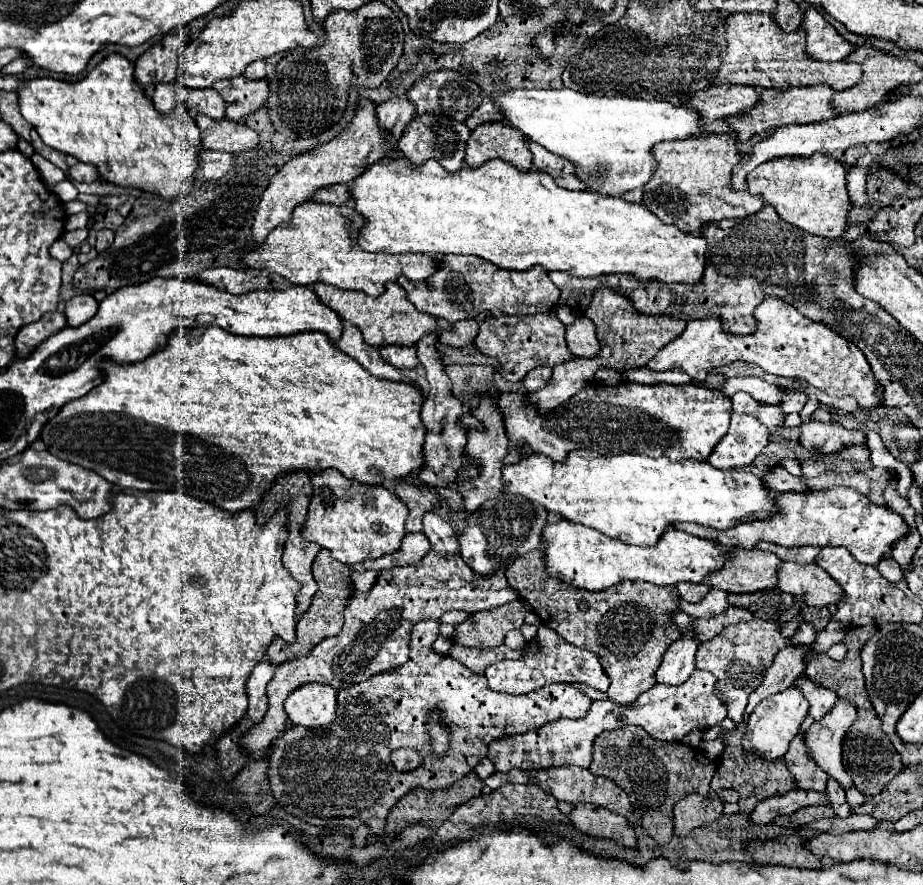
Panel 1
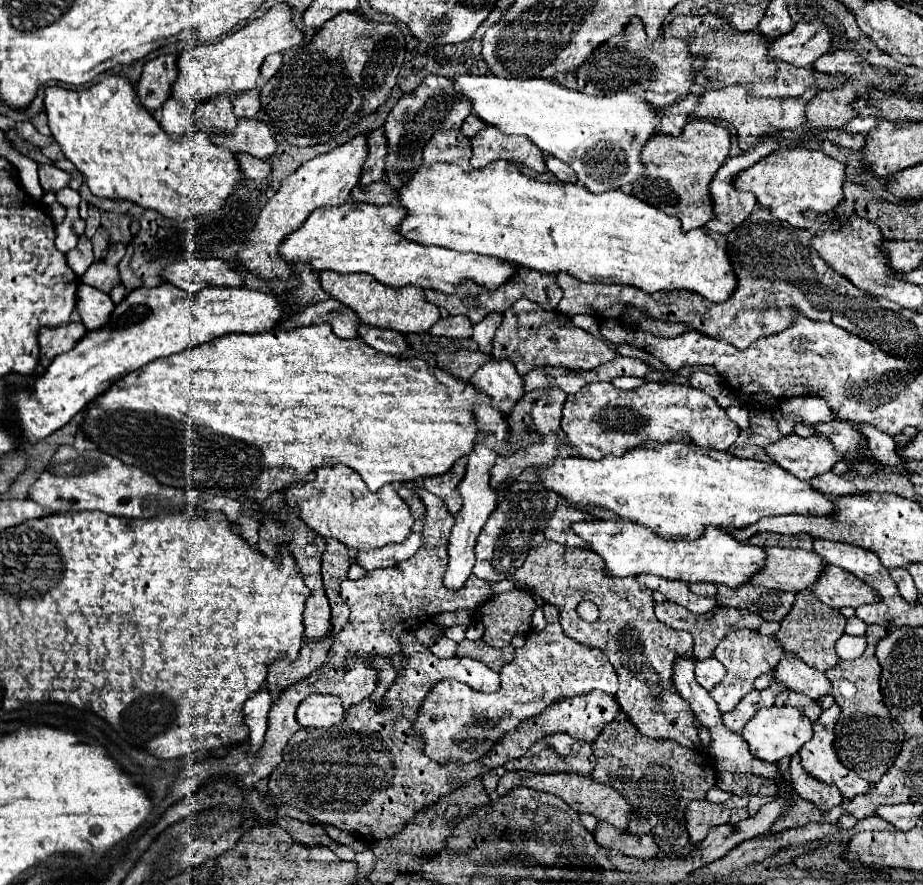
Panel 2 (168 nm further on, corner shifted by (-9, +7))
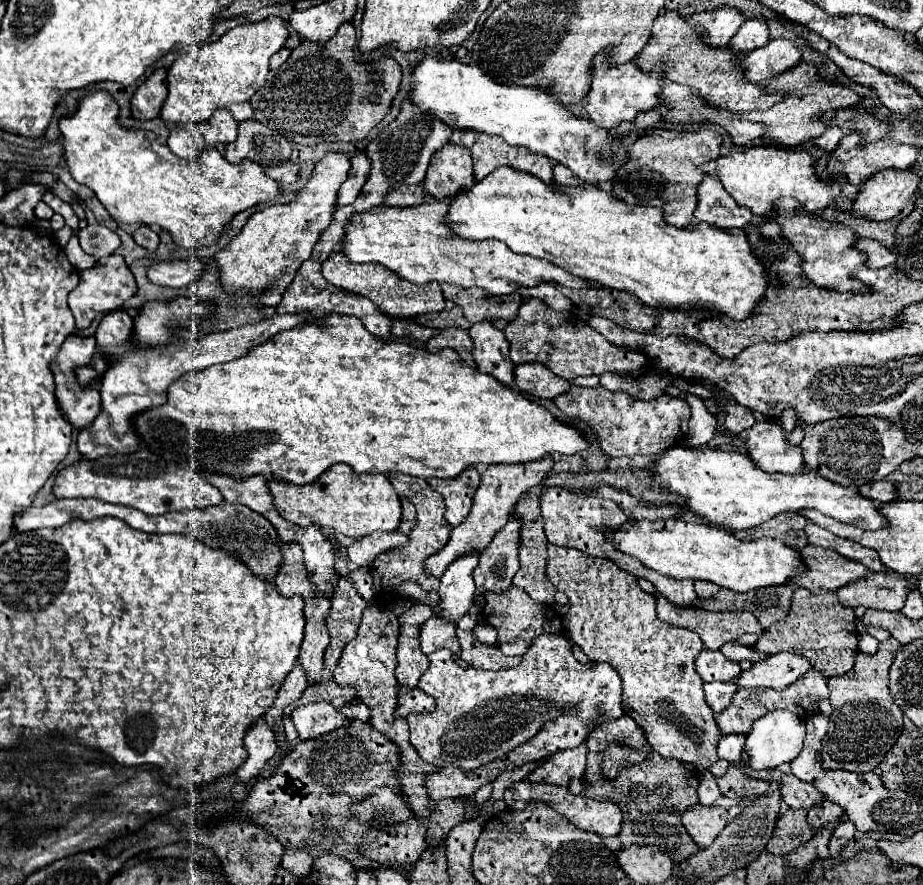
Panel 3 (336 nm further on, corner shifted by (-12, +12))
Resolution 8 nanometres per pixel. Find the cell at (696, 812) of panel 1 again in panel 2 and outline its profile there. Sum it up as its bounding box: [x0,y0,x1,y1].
[685,801,729,845]

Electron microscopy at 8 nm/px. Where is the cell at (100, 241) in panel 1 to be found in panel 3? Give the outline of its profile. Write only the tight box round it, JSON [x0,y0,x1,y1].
[68,254,136,328]

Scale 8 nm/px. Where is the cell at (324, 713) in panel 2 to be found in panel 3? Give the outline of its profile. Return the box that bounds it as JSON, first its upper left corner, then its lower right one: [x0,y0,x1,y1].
[290,700,348,740]

